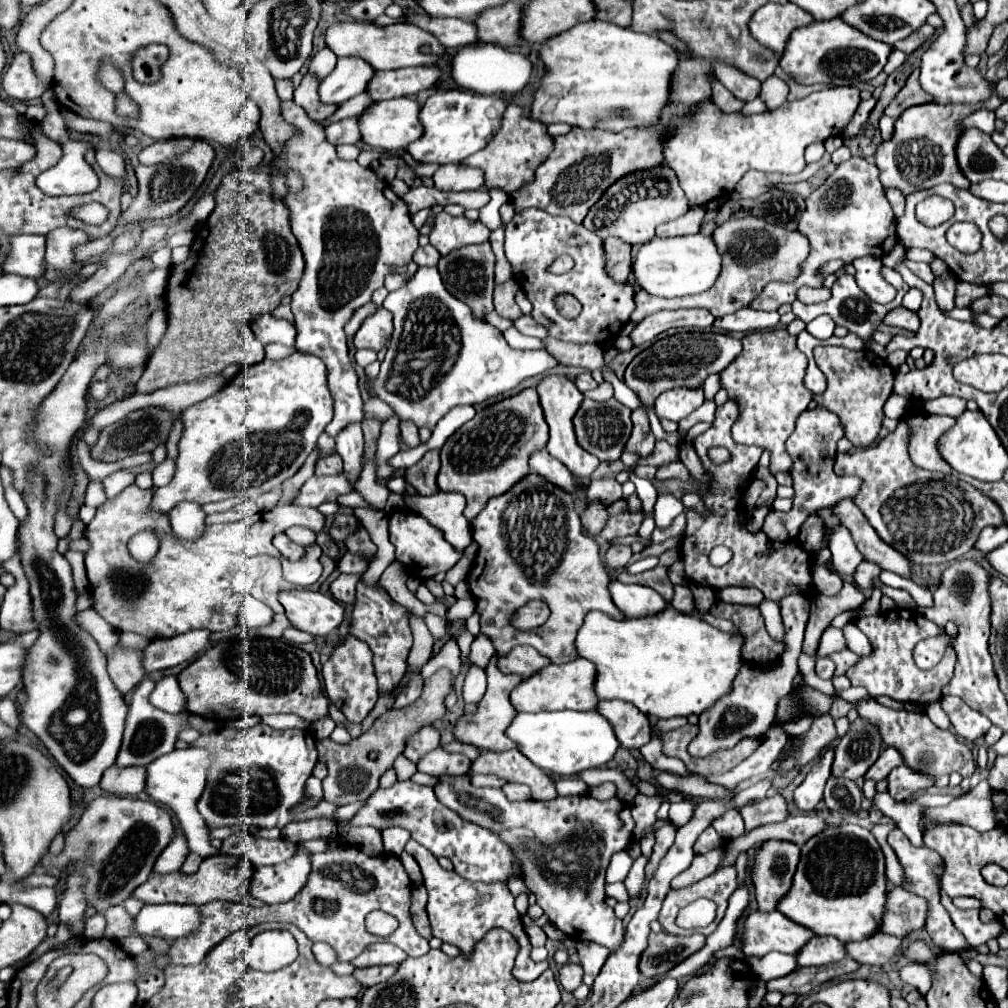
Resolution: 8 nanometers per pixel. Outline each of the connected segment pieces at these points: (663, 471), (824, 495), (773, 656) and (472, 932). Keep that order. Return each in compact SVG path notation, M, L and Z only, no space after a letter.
M671 462L671 464L659 466L659 470L657 470L657 478L659 478L659 480L677 478L677 480L681 480L681 482L693 484L693 476L687 472L687 468L685 468L681 462Z
M821 406L805 410L797 418L795 432L785 442L787 454L793 460L793 466L791 466L789 474L793 478L795 498L793 498L793 506L790 511L782 512L772 509L768 512L765 524L763 524L763 532L771 540L779 540L779 542L793 540L799 534L799 526L805 522L805 518L809 516L811 510L831 508L839 500L853 498L857 494L857 490L861 486L861 478L855 478L855 476L835 476L835 472L833 472L835 446L837 446L839 438L843 438L843 430L841 430L839 418L835 414L831 414L829 410L821 408Z
M717 600L711 610L711 616L719 616L731 620L745 636L743 644L743 660L745 662L769 662L775 664L777 658L783 654L783 642L777 642L769 636L763 616L757 606L741 606L741 604L727 604Z
M415 840L407 842L405 850L417 860L417 864L421 866L421 874L423 874L423 884L427 888L429 900L427 900L427 914L429 914L429 922L431 922L431 930L433 936L439 938L441 942L449 942L453 946L457 946L461 950L461 956L471 956L475 944L495 926L509 930L511 934L515 934L521 950L515 958L515 966L513 966L513 978L521 980L521 982L529 982L539 978L547 968L549 968L549 960L543 962L533 962L529 958L531 954L531 942L525 934L525 928L521 924L521 916L515 910L515 896L509 892L507 884L503 882L491 882L491 884L483 884L483 882L467 882L465 878L461 878L455 872L447 872L439 866L437 858L423 848L421 844L417 844Z

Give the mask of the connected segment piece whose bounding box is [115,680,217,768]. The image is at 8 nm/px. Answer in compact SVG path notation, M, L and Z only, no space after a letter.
M143 680L133 690L131 704L129 704L129 714L127 714L127 720L125 720L125 734L123 734L123 742L121 742L121 750L119 750L115 766L127 768L127 766L147 766L147 764L151 764L159 756L173 750L177 734L187 726L199 730L201 734L209 734L209 732L217 730L217 724L213 720L201 718L197 714L189 714L189 712L167 714L167 712L151 706L151 702L149 702L151 692L153 692L153 680Z

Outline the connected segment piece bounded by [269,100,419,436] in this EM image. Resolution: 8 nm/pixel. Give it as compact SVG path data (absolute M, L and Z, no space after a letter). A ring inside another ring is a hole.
M281 100L279 112L289 126L299 130L297 138L283 142L281 156L269 162L271 194L289 210L291 230L305 258L301 282L291 296L297 328L295 348L321 358L327 366L327 386L335 404L335 418L327 432L335 436L343 426L363 420L363 400L357 374L349 362L343 326L355 308L371 302L371 294L385 284L385 276L393 268L403 268L411 262L419 246L419 232L411 224L405 202L371 168L339 160L335 146L325 140L323 126L309 120L303 108L293 100ZM281 172L299 174L303 190L291 192L287 188L287 174Z

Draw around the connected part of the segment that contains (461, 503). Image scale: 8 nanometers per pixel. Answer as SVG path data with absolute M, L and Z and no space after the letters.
M437 492L431 496L403 494L403 502L411 512L425 516L433 526L443 530L445 540L459 552L471 544L471 526L463 516L467 500L459 492Z

